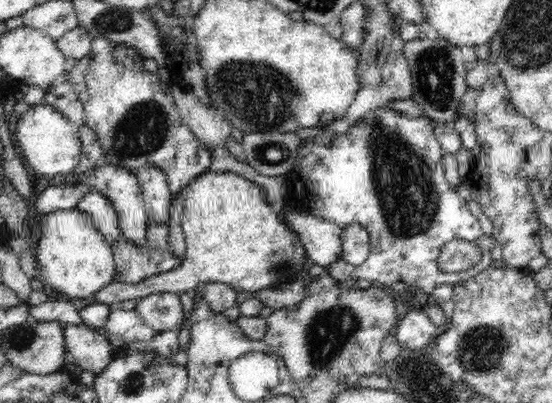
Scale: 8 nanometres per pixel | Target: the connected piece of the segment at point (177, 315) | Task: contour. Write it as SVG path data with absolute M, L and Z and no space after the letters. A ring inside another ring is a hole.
M162 292L144 296L137 301L135 309L143 323L151 327L155 334L173 330L183 322L183 304L175 293Z

